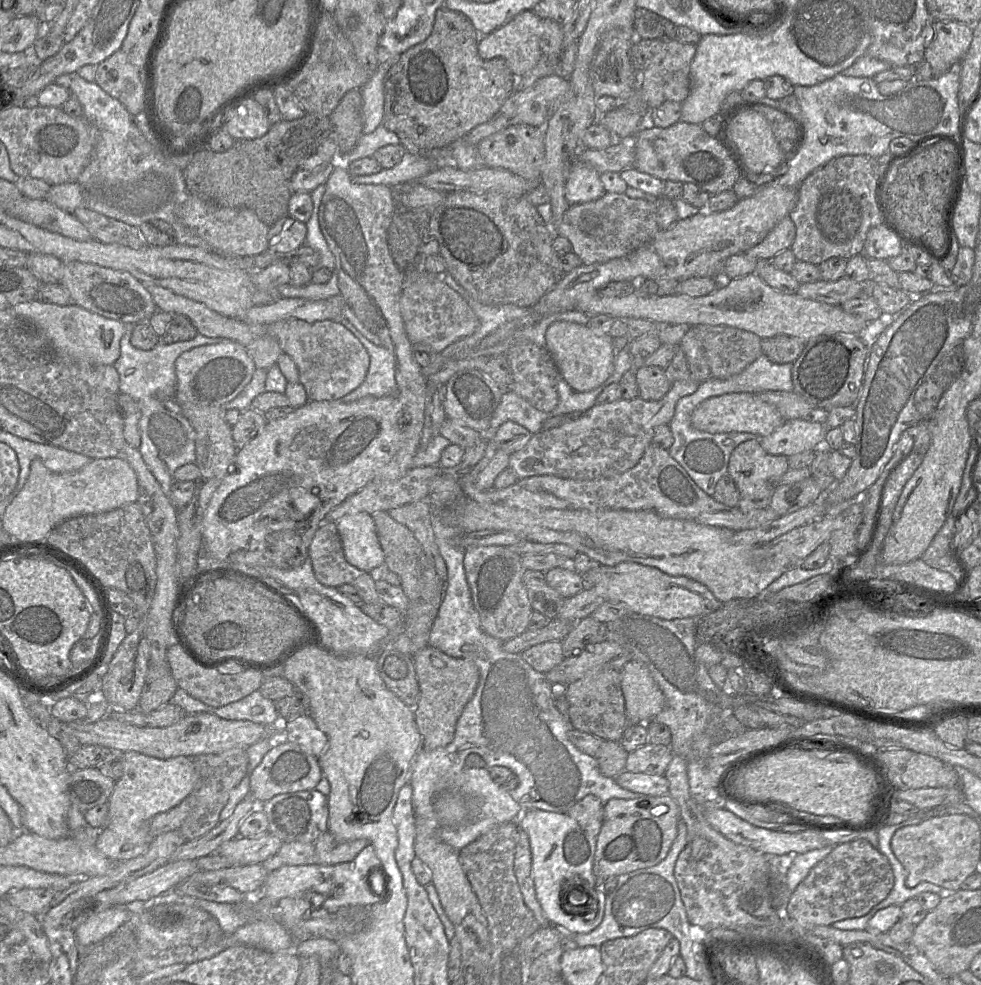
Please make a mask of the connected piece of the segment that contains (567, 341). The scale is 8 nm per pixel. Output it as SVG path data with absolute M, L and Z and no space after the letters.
M554 322L545 333L545 349L558 372L575 391L586 392L600 386L613 373L615 350L609 334L593 331L588 326L571 322Z

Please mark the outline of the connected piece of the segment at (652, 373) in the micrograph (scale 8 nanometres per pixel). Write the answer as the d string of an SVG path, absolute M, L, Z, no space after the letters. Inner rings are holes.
M636 366L639 396L645 401L658 401L669 391L672 380L666 370L656 366Z

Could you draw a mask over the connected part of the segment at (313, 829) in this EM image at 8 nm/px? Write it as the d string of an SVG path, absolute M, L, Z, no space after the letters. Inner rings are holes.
M317 789L279 794L263 804L259 804L258 807L261 808L267 816L268 832L283 842L314 843L321 834L328 831L328 798Z

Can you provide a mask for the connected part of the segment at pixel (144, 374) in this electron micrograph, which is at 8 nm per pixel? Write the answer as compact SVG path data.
M125 324L126 330L120 341L120 356L113 366L119 374L119 389L135 399L141 409L139 421L140 447L144 462L158 481L163 493L170 498L174 483L174 472L181 466L195 463L195 433L189 420L179 413L169 411L159 398L160 391L171 391L175 399L177 377L175 361L185 351L192 348L217 344L225 341L220 337L207 337L197 334L193 339L171 344L159 343L151 350L140 350L132 346L130 339L135 324Z

